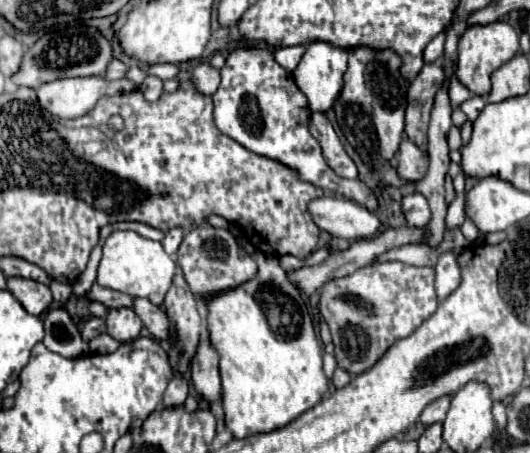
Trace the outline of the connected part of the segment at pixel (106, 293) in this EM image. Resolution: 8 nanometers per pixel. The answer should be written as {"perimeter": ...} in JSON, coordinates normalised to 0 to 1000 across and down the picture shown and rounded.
{"perimeter":[[[185,625],[174,629],[174,638],[166,642],[162,656],[166,656],[170,664],[189,664],[189,669],[196,669],[204,682],[211,682],[211,678],[245,678],[249,664],[253,664],[245,651],[226,647],[226,642],[215,642],[215,638],[189,634]]]}

